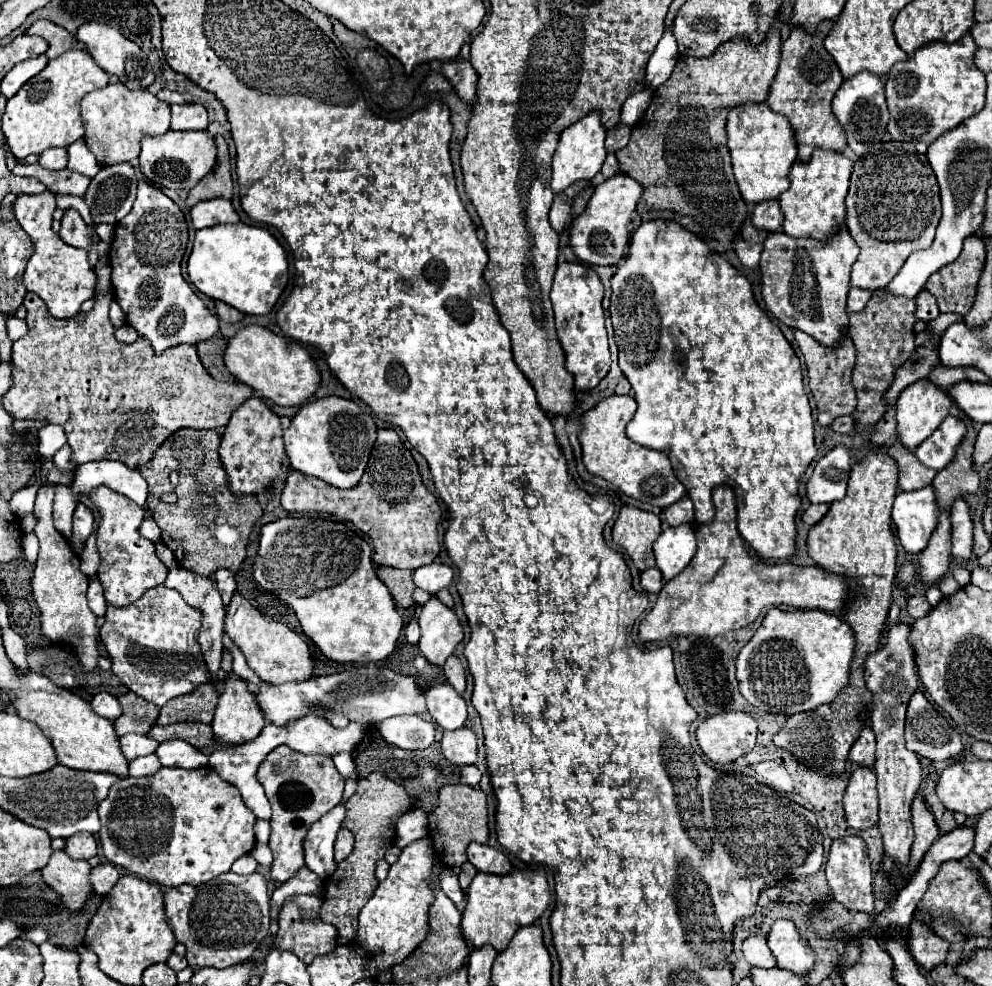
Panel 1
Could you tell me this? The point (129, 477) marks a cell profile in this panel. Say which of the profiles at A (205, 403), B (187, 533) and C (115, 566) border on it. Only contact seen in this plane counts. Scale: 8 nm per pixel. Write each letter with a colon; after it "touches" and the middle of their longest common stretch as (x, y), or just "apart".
A: touches (110, 459)
B: touches (147, 486)
C: touches (118, 492)

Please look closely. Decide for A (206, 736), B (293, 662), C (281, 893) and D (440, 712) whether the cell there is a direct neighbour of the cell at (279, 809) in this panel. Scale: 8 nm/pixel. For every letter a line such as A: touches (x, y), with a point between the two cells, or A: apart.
A: apart
B: apart
C: touches (294, 874)
D: apart

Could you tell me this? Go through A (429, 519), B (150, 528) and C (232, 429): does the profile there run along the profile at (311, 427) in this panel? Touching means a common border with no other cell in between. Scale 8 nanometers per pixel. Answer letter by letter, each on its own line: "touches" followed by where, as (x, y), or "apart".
A: touches (338, 486)
B: apart
C: touches (284, 445)

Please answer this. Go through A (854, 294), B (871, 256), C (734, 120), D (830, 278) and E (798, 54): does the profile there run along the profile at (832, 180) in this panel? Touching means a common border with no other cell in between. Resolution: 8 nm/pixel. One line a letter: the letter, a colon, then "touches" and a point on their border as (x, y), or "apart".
A: apart
B: touches (847, 193)
C: touches (788, 180)
D: touches (811, 237)
E: touches (816, 148)

